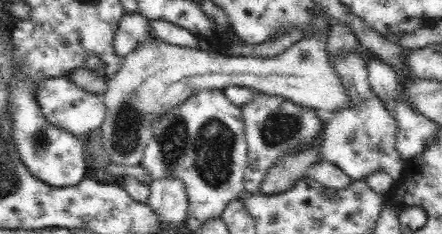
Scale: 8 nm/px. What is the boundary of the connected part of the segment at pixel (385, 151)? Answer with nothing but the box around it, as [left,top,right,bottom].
[321,48,404,181]

